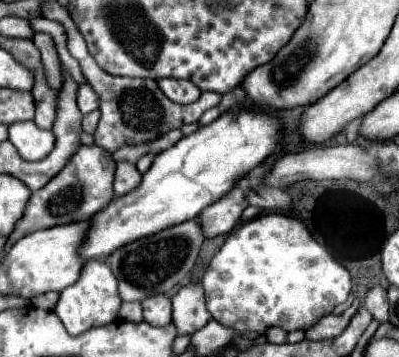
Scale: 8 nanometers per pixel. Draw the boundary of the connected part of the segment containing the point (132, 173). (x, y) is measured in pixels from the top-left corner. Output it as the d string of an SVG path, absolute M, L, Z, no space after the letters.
M116 162L116 178L114 178L114 192L116 196L122 196L130 190L134 190L140 184L142 174L136 170L130 162Z

